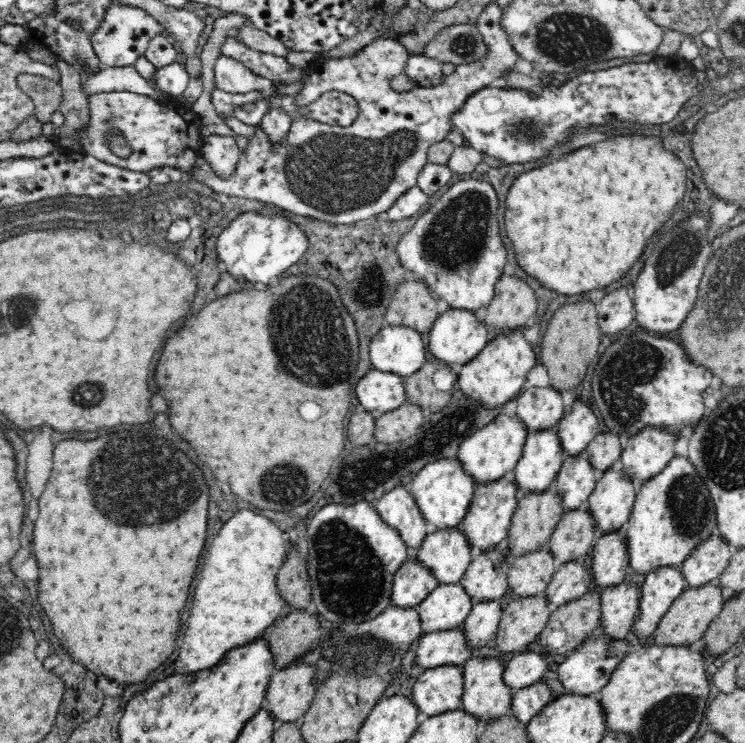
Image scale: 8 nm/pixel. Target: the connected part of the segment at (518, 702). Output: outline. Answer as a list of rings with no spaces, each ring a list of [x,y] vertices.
[[[543,679],[513,693],[511,712],[522,724],[527,725],[552,700],[550,687]]]

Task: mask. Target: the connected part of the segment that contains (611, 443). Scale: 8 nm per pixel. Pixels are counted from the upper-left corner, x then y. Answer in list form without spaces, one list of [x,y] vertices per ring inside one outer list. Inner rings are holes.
[[[608,430],[598,433],[596,438],[586,446],[582,455],[587,457],[594,471],[601,475],[611,469],[612,464],[621,457],[621,452],[619,435]]]

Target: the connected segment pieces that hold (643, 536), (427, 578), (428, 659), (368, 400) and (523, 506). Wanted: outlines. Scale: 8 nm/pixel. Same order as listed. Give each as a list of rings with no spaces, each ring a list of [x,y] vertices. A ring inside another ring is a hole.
[[[675,455],[660,474],[650,481],[637,487],[637,496],[633,510],[624,528],[621,529],[628,545],[629,565],[636,574],[650,574],[662,566],[680,568],[697,547],[718,532],[717,515],[712,496],[705,486],[704,480],[698,475],[688,457]]]
[[[409,550],[406,562],[393,578],[391,602],[402,609],[415,608],[439,585],[436,577],[418,562],[416,553],[417,550]]]
[[[463,627],[454,630],[440,630],[432,634],[420,636],[416,651],[416,664],[422,670],[436,668],[436,666],[460,666],[471,658],[472,649],[467,644]]]
[[[375,368],[368,371],[357,383],[355,391],[359,403],[364,406],[365,410],[379,416],[384,412],[400,408],[407,400],[405,387],[400,381],[402,376],[392,374],[391,372],[380,372]]]
[[[546,490],[544,493],[520,496],[508,534],[508,549],[512,553],[510,559],[512,556],[518,558],[548,547],[549,539],[564,514],[564,501],[556,492],[552,494],[550,490]]]

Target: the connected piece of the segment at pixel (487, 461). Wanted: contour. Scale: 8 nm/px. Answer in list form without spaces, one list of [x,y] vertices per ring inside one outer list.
[[[498,414],[490,424],[474,432],[472,436],[461,442],[457,452],[457,459],[461,462],[466,475],[472,477],[472,481],[478,485],[500,481],[505,476],[515,471],[519,458],[523,455],[527,428],[521,421],[514,421],[508,415]]]

